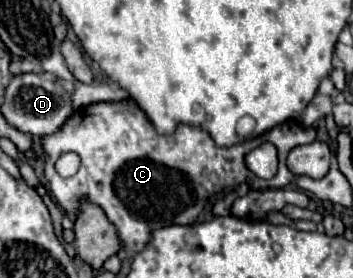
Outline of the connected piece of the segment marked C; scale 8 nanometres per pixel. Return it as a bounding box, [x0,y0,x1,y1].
[40,98,316,252]

